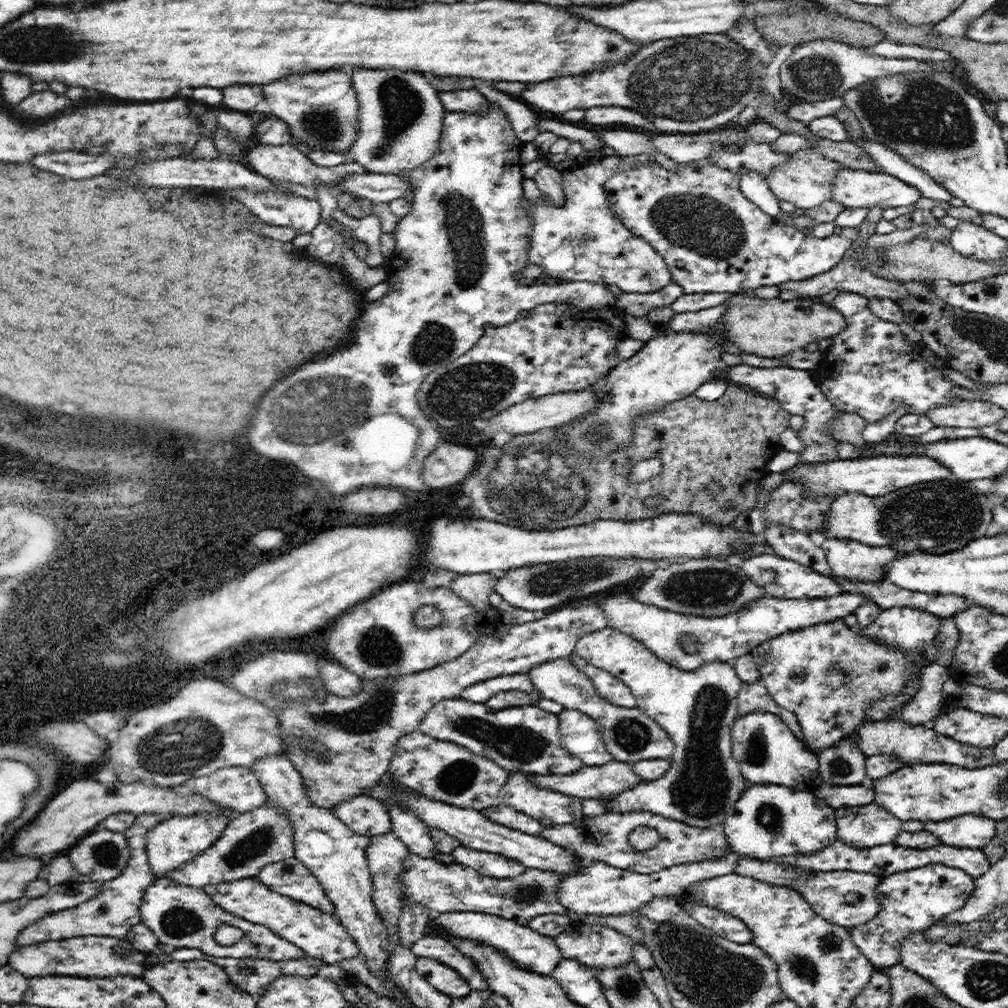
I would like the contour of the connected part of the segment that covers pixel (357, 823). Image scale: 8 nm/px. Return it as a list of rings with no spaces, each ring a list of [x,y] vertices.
[[[378,796],[356,797],[340,805],[335,813],[352,832],[367,837],[378,837],[392,831],[388,804]]]

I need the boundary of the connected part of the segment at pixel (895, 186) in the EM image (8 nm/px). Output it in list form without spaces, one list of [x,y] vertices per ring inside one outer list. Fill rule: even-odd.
[[[870,171],[844,172],[835,184],[834,198],[848,207],[874,206],[886,207],[912,206],[920,200],[921,192],[906,181],[886,175],[886,173],[870,173]]]

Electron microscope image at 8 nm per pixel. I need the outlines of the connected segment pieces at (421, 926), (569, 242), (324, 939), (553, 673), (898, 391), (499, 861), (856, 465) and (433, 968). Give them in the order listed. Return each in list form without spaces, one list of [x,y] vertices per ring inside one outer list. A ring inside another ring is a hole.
[[[407,906],[398,920],[397,938],[399,947],[411,950],[416,946],[416,942],[425,938],[428,921],[431,914],[422,906]]]
[[[601,157],[588,166],[580,166],[564,177],[564,186],[567,190],[567,205],[562,209],[554,209],[546,202],[538,203],[529,201],[531,211],[535,214],[536,234],[532,239],[532,250],[529,262],[538,264],[543,268],[543,272],[558,279],[560,282],[567,281],[588,281],[602,282],[606,285],[616,284],[624,292],[641,292],[650,294],[661,291],[672,281],[672,273],[668,270],[664,259],[646,242],[644,239],[632,234],[621,225],[621,222],[612,217],[608,212],[608,201],[604,196],[602,184],[606,178],[612,176],[612,172],[618,168],[618,158]]]
[[[259,876],[243,878],[232,882],[221,882],[203,887],[218,906],[231,914],[236,914],[253,924],[265,925],[281,938],[292,942],[297,948],[308,954],[319,955],[324,964],[336,964],[337,961],[357,954],[353,939],[345,932],[337,918],[330,918],[304,903],[295,902],[276,891],[270,890]]]
[[[568,657],[547,665],[538,665],[527,675],[530,677],[534,692],[538,693],[539,697],[549,698],[564,705],[566,709],[580,711],[592,717],[597,722],[600,736],[613,760],[630,764],[640,759],[664,760],[672,756],[673,744],[658,723],[646,717],[638,708],[623,708],[607,702],[596,692],[590,679],[570,664]]]
[[[840,291],[830,304],[847,318],[848,323],[848,328],[832,339],[833,346],[824,355],[830,366],[824,368],[824,364],[820,364],[817,370],[817,374],[822,378],[819,387],[831,399],[834,406],[846,413],[859,414],[868,423],[874,423],[904,404],[910,406],[910,412],[920,413],[932,408],[933,405],[946,403],[956,398],[951,394],[953,384],[942,377],[940,371],[936,371],[932,363],[919,358],[921,352],[919,345],[906,339],[900,331],[900,325],[880,320],[869,309],[869,298],[852,292]]]
[[[464,845],[459,846],[452,853],[454,862],[470,866],[479,870],[484,876],[494,877],[502,881],[511,881],[527,871],[525,866],[509,858],[474,850]]]
[[[909,453],[906,455],[876,455],[873,458],[861,458],[852,460],[839,460],[830,465],[802,465],[793,470],[793,474],[804,474],[807,481],[806,487],[816,491],[820,497],[831,495],[837,491],[864,492],[874,498],[880,497],[896,490],[902,490],[919,483],[930,483],[940,481],[952,476],[952,470],[946,463],[930,455]]]
[[[416,954],[416,971],[440,992],[453,998],[467,997],[473,988],[454,968],[439,959]]]

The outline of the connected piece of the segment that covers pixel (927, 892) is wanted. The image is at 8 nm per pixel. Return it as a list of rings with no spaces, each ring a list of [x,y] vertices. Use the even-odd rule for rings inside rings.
[[[930,863],[884,877],[877,890],[882,912],[867,924],[852,929],[854,943],[873,966],[891,968],[901,963],[904,942],[914,934],[922,934],[946,914],[962,907],[972,892],[974,880],[968,871],[944,863]]]

